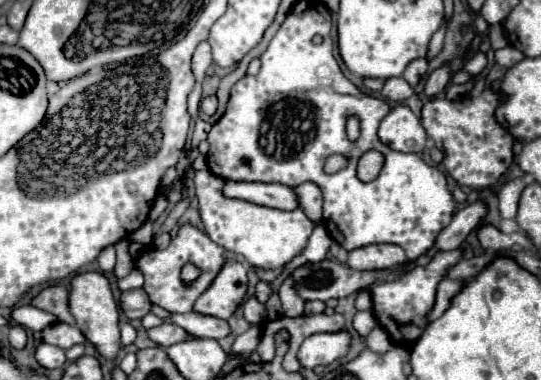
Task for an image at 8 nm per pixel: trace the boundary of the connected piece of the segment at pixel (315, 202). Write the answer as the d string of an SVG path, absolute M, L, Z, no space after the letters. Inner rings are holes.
M303 183L295 187L295 193L299 197L299 205L313 221L321 221L321 207L323 207L323 193L315 183Z

